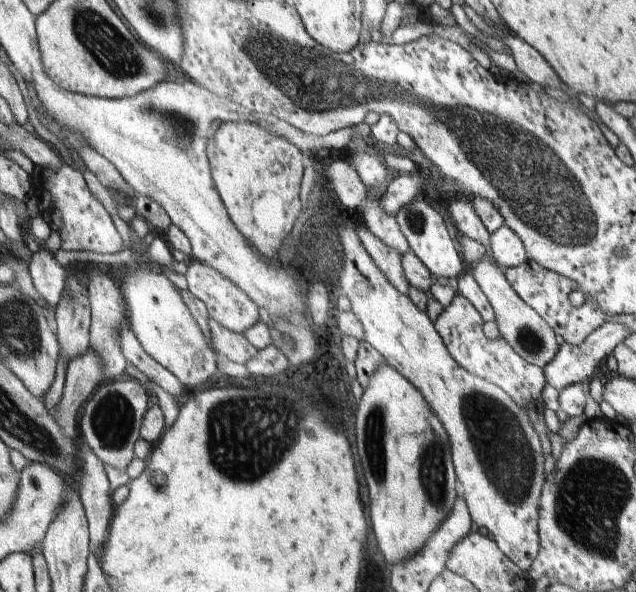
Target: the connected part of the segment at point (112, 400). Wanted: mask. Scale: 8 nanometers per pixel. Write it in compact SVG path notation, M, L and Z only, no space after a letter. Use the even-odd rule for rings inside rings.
M125 377L100 384L90 398L81 420L79 435L104 464L125 472L132 463L135 458L134 445L141 439L143 417L149 406L148 397L149 394L140 383Z

